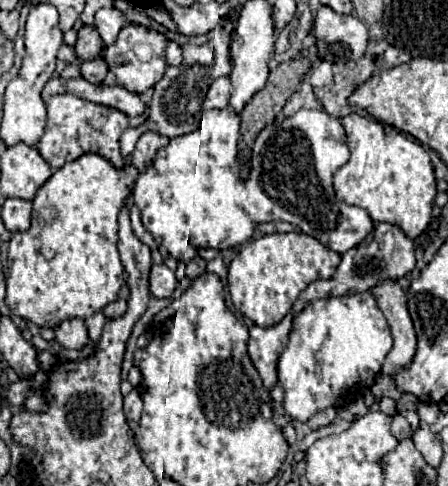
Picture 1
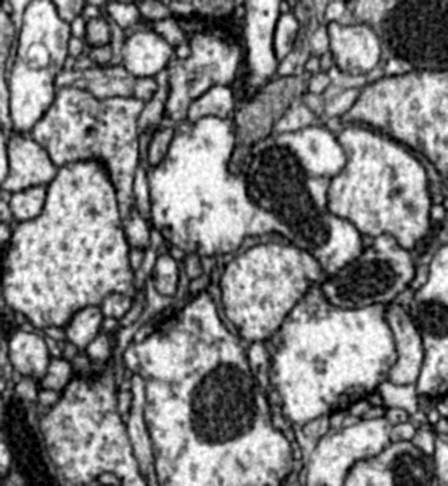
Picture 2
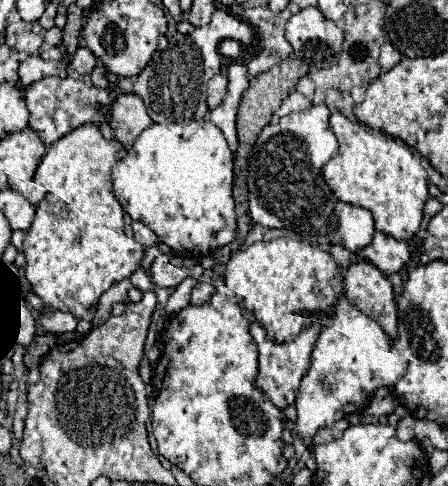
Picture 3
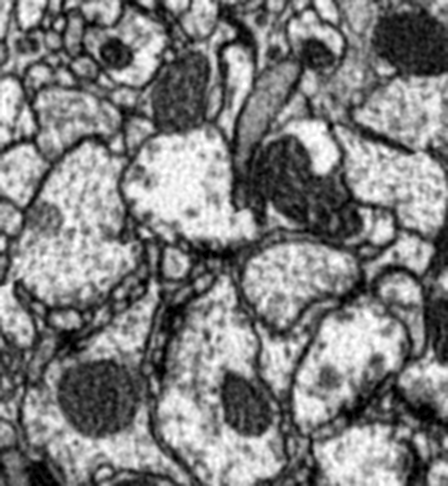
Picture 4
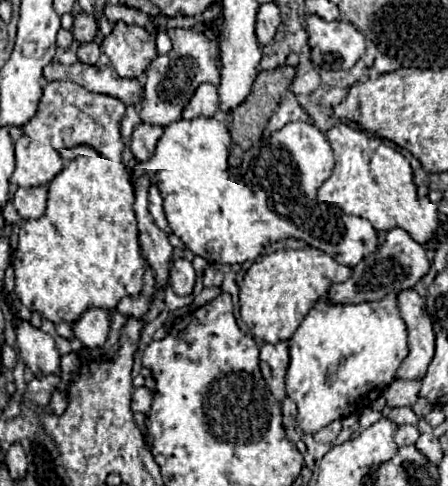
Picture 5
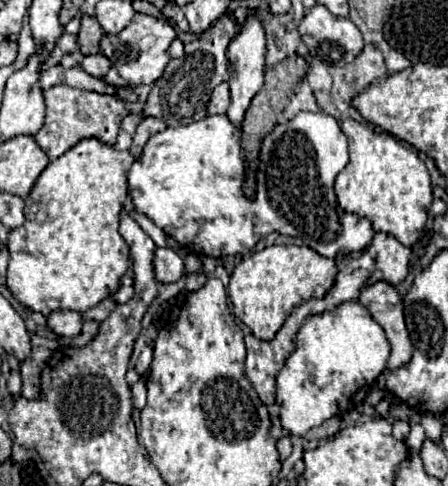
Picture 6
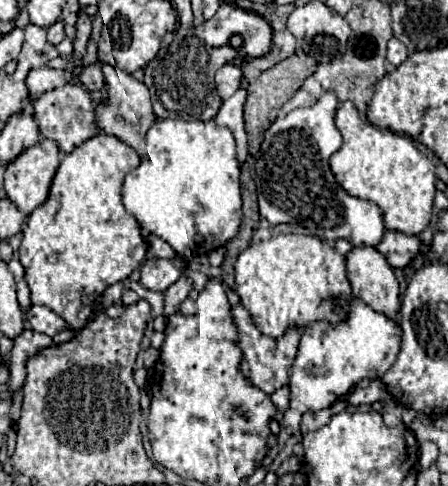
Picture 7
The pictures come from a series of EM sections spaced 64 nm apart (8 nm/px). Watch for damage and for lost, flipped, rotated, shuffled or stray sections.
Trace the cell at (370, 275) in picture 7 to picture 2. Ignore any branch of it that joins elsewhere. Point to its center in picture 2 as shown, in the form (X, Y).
(411, 357)

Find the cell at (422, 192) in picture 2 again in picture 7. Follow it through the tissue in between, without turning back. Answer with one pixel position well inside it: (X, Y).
(381, 166)

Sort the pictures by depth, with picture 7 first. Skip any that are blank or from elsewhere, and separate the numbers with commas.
7, 3, 4, 6, 1, 5, 2

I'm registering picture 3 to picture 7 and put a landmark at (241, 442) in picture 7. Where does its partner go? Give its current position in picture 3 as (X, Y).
(254, 454)

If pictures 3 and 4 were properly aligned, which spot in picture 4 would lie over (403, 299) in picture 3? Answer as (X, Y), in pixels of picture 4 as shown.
(432, 298)

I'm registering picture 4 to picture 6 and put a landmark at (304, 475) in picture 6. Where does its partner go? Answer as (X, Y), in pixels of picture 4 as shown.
(312, 472)

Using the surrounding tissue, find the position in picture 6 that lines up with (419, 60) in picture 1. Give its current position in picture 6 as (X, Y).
(419, 68)

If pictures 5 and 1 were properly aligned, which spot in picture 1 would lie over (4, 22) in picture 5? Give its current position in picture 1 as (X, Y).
(8, 38)

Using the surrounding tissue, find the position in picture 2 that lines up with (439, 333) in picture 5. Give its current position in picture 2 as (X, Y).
(423, 339)

